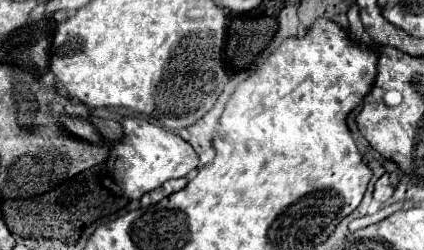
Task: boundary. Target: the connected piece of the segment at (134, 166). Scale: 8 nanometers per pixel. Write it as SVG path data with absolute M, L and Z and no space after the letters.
M125 118L123 120L125 136L113 144L107 166L103 168L103 184L115 194L121 194L131 200L139 200L145 192L159 188L167 180L187 176L199 166L199 158L193 146L181 136L165 130L163 126L151 124L143 118Z

